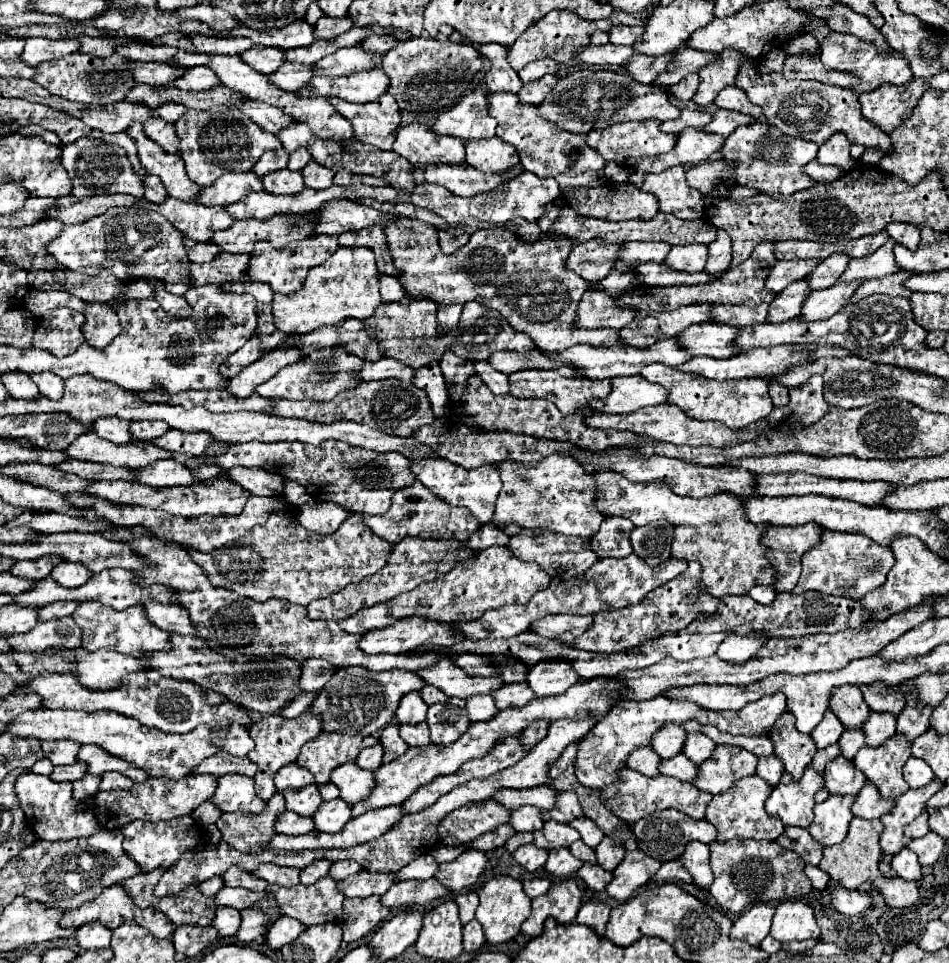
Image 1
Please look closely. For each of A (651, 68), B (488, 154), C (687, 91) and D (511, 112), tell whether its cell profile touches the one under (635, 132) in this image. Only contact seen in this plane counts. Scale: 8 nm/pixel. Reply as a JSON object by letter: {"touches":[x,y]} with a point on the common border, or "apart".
{"A":"apart","B":"apart","C":"apart","D":{"touches":[595,150]}}

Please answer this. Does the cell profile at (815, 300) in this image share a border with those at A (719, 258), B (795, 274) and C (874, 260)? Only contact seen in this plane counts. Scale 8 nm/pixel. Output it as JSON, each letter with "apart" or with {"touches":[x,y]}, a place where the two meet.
{"A":"apart","B":"apart","C":{"touches":[850,281]}}

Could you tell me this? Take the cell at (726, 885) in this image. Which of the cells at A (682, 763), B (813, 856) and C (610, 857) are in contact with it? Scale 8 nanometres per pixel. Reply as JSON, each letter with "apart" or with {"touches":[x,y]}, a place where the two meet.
{"A":"apart","B":{"touches":[791,851]},"C":"apart"}

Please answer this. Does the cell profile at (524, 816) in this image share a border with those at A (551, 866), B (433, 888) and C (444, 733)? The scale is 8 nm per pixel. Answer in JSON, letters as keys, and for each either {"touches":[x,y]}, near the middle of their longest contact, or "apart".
{"A":"apart","B":"apart","C":"apart"}

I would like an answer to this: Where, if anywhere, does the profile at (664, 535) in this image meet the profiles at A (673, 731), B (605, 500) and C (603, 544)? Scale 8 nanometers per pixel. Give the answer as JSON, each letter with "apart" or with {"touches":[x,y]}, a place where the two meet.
{"A":"apart","B":{"touches":[669,523]},"C":{"touches":[630,541]}}

